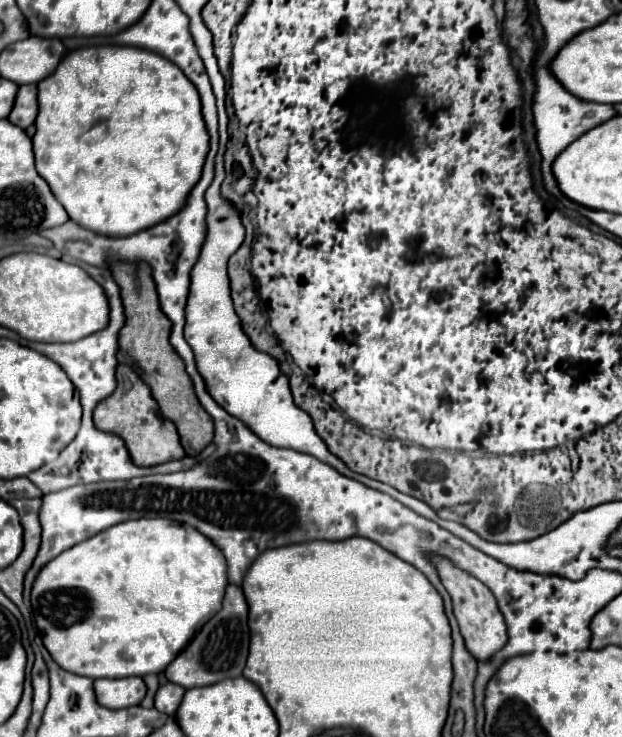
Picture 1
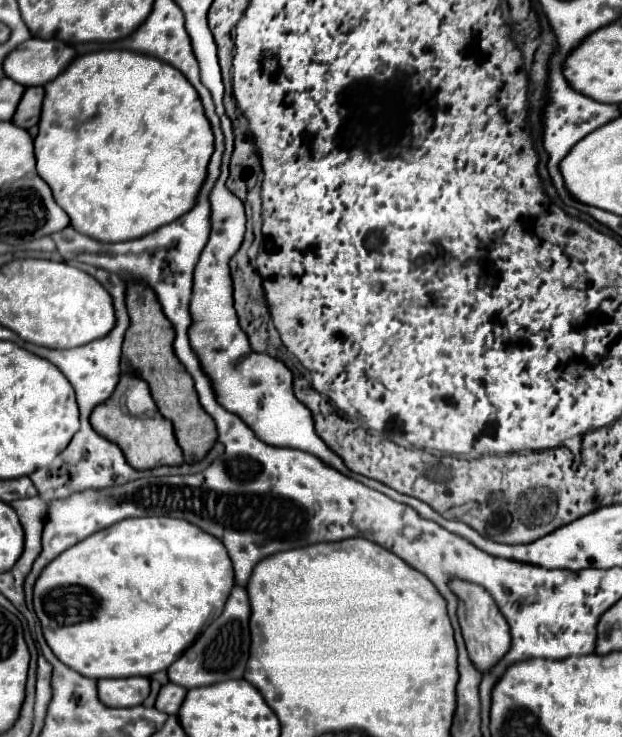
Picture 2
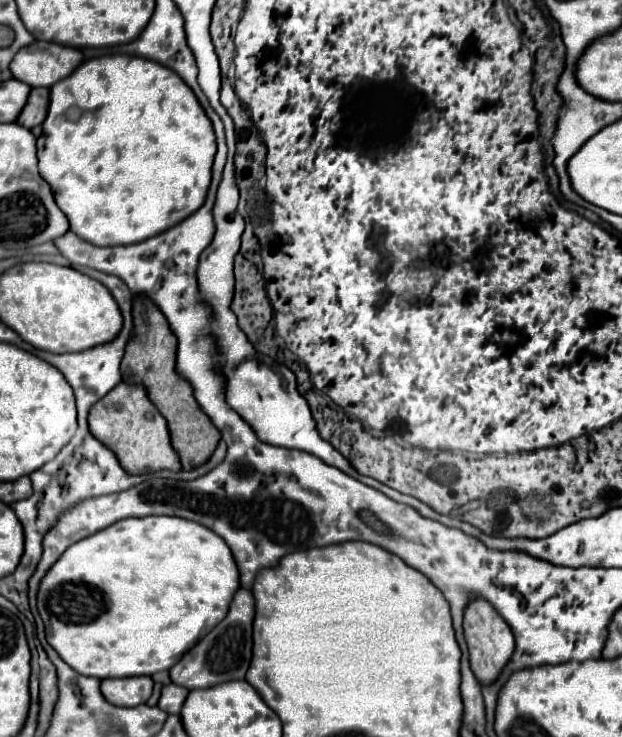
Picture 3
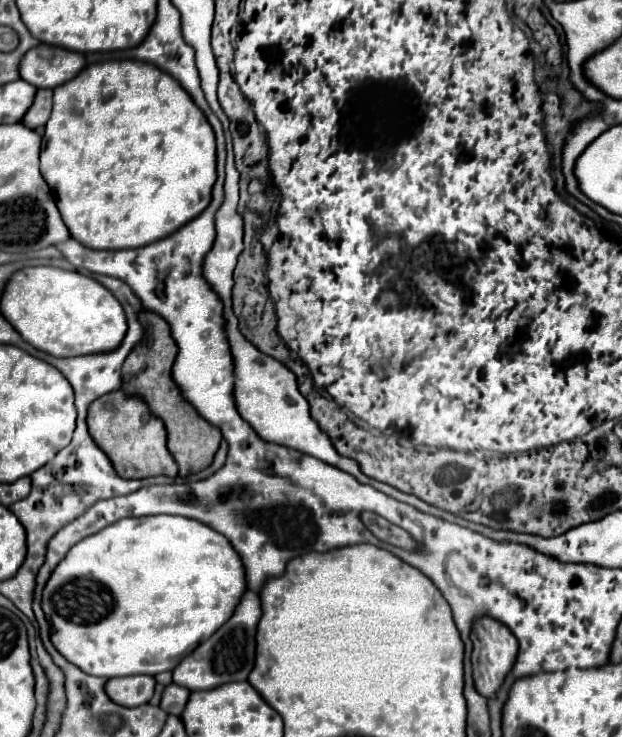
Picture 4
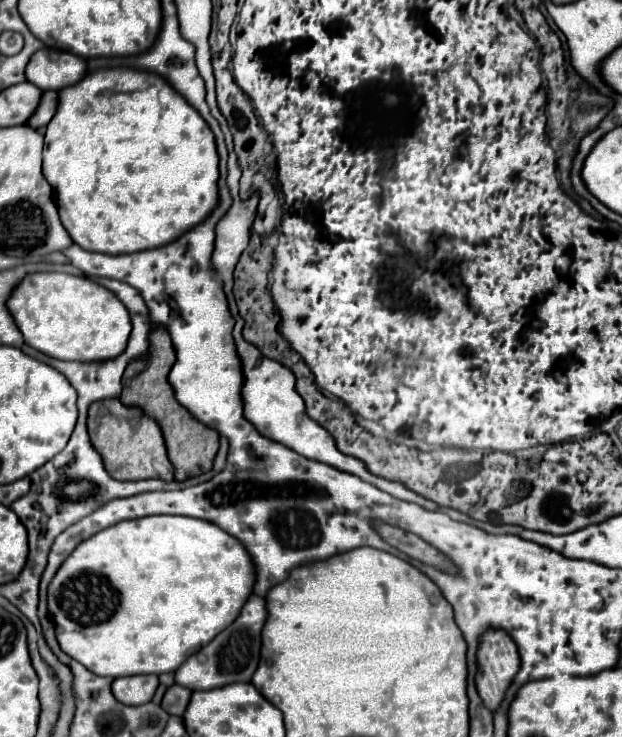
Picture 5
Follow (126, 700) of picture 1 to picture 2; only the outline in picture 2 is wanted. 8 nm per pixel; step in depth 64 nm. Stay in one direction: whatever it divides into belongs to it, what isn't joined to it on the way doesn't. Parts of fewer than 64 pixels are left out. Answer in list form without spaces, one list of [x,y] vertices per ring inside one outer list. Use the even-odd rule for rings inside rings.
[[[142,676],[118,678],[118,680],[98,680],[100,700],[112,708],[126,708],[142,704],[150,694],[150,680]]]

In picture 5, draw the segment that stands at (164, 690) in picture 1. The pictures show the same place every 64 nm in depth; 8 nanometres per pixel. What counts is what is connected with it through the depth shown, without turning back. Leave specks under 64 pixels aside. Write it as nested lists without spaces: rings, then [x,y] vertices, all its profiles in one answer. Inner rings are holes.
[[[178,684],[170,686],[162,698],[162,708],[172,716],[182,716],[186,712],[186,706],[190,702],[192,692],[188,688],[182,688]]]

